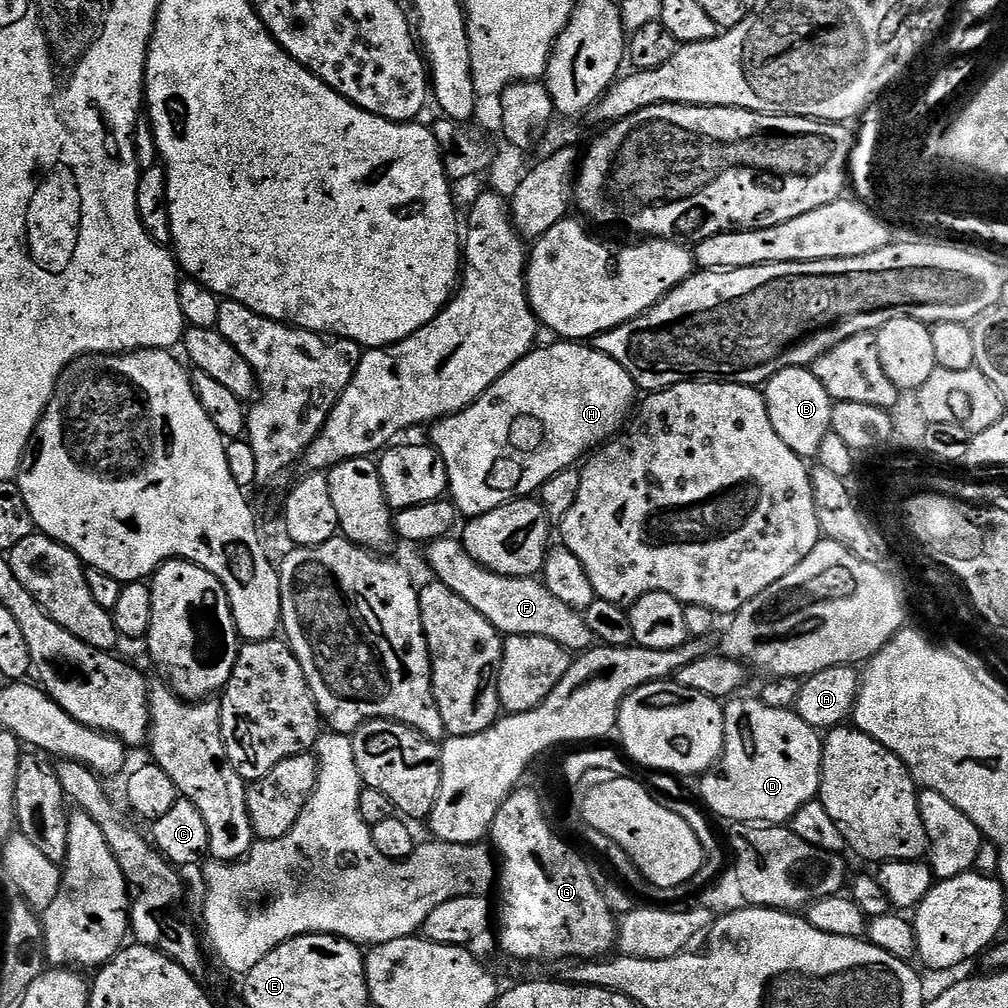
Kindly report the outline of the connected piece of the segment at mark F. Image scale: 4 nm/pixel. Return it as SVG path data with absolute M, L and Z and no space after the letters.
M452 539L433 540L427 545L428 564L436 575L433 577L450 590L454 590L454 594L458 594L462 602L470 602L470 606L474 606L474 610L478 610L478 614L482 614L482 618L486 618L486 622L490 622L490 626L494 626L497 632L504 636L550 638L550 642L558 642L558 646L562 646L569 654L587 652L593 647L594 637L590 626L587 625L585 613L581 609L566 606L566 602L558 602L558 598L554 598L554 594L550 594L548 587L539 579L531 576L503 576L497 572L491 572L486 566L470 558L470 554L459 539Z

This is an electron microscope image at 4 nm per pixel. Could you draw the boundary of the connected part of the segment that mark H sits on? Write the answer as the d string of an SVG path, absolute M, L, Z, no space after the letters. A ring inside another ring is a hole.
M555 343L550 345L549 348L540 346L529 352L513 368L506 370L506 374L502 374L502 378L498 378L498 382L494 382L494 386L490 386L490 390L486 390L486 394L482 394L473 404L466 406L466 410L456 412L452 416L444 416L431 425L432 440L430 439L430 444L431 447L439 452L440 457L444 459L444 465L448 471L450 499L456 505L457 513L461 517L480 516L484 512L494 510L498 506L509 504L511 500L528 498L533 494L539 493L541 486L550 478L554 478L554 474L558 474L562 470L573 467L577 462L583 461L589 453L611 440L613 436L617 435L625 427L626 421L629 419L630 413L638 400L638 389L636 383L630 378L630 374L626 374L626 370L622 370L622 366L618 366L618 362L614 362L614 358L602 354L596 347L589 346L587 343Z

